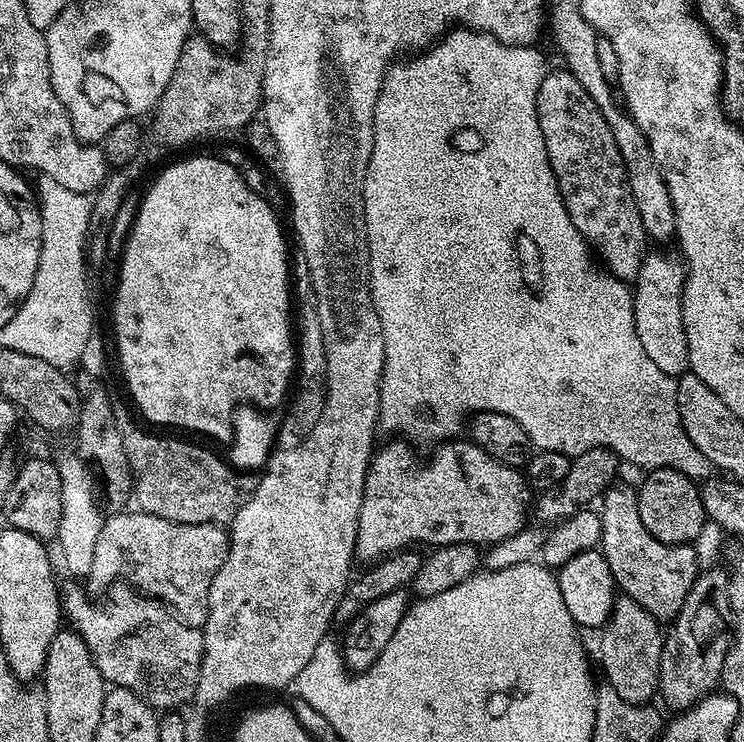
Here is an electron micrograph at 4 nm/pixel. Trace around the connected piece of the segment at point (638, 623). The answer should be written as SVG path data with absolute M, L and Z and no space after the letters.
M621 595L612 607L612 616L605 622L600 636L600 664L604 667L606 684L617 692L618 696L628 703L647 705L657 695L660 687L660 655L664 649L662 628L649 612L642 610L638 602Z

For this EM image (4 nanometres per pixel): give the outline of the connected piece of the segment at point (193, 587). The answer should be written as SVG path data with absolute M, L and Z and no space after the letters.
M128 510L113 511L116 513L101 523L87 587L103 593L117 582L127 582L145 597L167 605L189 629L203 629L210 582L228 556L229 533L219 524L179 524L139 510L124 511Z

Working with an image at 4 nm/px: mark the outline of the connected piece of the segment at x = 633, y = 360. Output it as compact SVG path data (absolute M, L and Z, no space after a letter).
M457 26L441 36L431 48L393 63L384 76L384 85L380 87L378 102L374 106L372 153L364 179L368 277L384 339L384 369L380 375L383 423L397 428L400 431L397 433L412 442L448 442L461 435L466 418L472 413L501 412L516 420L519 431L533 445L536 443L537 449L558 450L574 457L591 448L609 448L621 461L628 463L629 460L643 470L673 468L700 482L713 475L714 467L702 451L691 444L683 430L675 398L677 381L658 370L642 348L635 329L633 289L625 281L616 279L607 271L599 272L592 265L588 257L590 244L575 228L563 204L536 117L538 90L546 73L544 56L538 49L536 46L503 44L485 32Z

